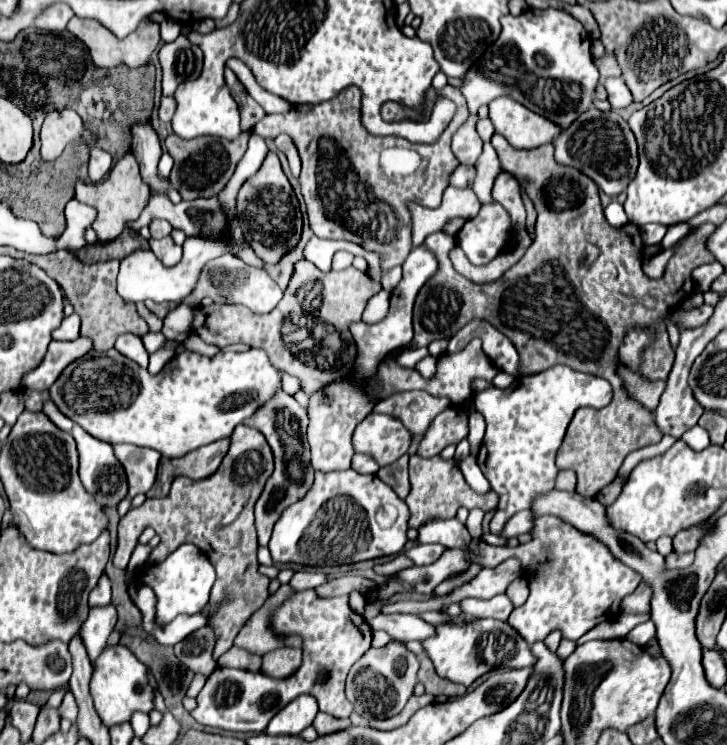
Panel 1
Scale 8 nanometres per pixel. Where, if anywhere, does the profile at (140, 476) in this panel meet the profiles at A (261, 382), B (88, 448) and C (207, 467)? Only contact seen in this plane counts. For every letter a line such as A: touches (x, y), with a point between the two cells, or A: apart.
A: touches (139, 446)
B: touches (122, 467)
C: touches (156, 475)

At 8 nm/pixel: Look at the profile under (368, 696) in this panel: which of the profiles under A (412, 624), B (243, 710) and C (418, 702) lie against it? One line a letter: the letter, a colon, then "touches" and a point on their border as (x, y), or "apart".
A: touches (400, 639)
B: touches (346, 678)
C: touches (393, 715)

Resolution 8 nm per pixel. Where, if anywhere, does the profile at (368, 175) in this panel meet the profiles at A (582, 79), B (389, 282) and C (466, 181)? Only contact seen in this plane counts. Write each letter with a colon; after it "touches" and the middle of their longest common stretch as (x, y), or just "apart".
A: touches (465, 100)
B: touches (392, 268)
C: touches (452, 173)

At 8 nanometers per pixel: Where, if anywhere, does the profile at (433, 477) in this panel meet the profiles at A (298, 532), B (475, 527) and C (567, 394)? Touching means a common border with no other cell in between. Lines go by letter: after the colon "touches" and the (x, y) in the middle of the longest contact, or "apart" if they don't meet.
A: touches (409, 513)
B: touches (478, 508)
C: touches (497, 498)

